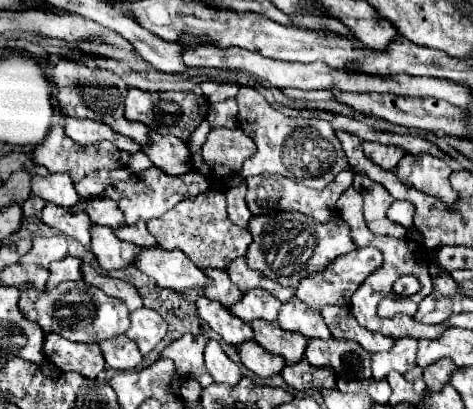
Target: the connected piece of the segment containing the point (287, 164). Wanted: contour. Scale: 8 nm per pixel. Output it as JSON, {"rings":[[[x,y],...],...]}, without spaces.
{"rings":[[[246,86],[240,88],[236,102],[240,108],[238,112],[240,128],[256,142],[258,148],[256,156],[244,162],[244,168],[240,170],[242,176],[248,178],[258,174],[280,174],[310,188],[324,188],[342,170],[354,172],[354,168],[350,168],[348,164],[348,158],[344,156],[342,144],[336,138],[334,128],[326,120],[288,118],[274,110],[260,92]]]}

